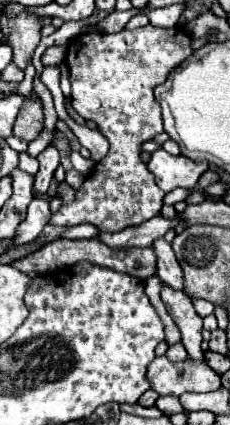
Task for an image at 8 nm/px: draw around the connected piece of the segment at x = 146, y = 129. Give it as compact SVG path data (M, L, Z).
M151 24L117 34L87 32L75 38L65 58L73 108L83 120L97 124L109 140L109 152L85 178L75 200L53 214L51 224L75 226L87 222L101 232L119 232L159 214L165 192L155 184L153 174L141 162L139 154L143 142L163 132L161 106L153 98L153 88L163 84L169 72L193 54L189 44L191 38L181 28L157 28Z

